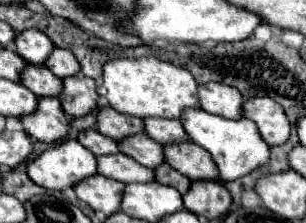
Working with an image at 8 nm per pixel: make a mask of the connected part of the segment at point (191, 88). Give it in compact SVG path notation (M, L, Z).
M115 58L103 70L99 96L107 98L109 106L121 114L135 118L181 118L183 110L199 108L197 80L189 70L157 58Z

